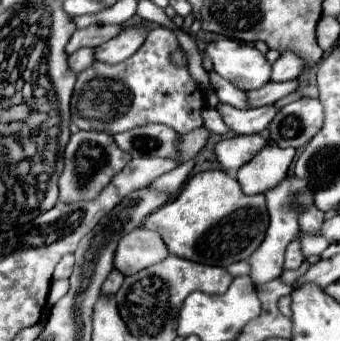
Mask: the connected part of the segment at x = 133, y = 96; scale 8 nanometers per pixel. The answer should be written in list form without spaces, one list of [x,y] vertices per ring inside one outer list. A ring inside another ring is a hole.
[[[157,27],[149,31],[145,43],[127,61],[117,65],[93,63],[87,67],[77,77],[73,89],[71,121],[79,129],[105,131],[109,135],[147,123],[163,123],[177,133],[189,133],[195,127],[201,127],[201,109],[207,107],[207,103],[203,101],[203,91],[191,79],[187,67],[179,67],[171,61],[171,53],[175,49],[179,49],[175,33],[167,27]]]

